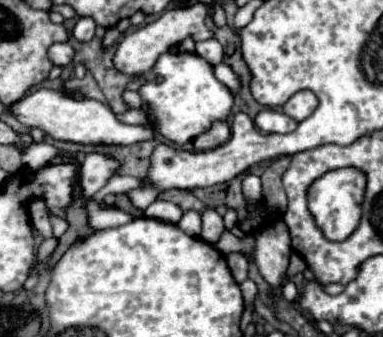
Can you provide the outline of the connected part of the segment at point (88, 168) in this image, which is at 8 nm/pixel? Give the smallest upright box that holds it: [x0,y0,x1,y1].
[78,154,120,196]

